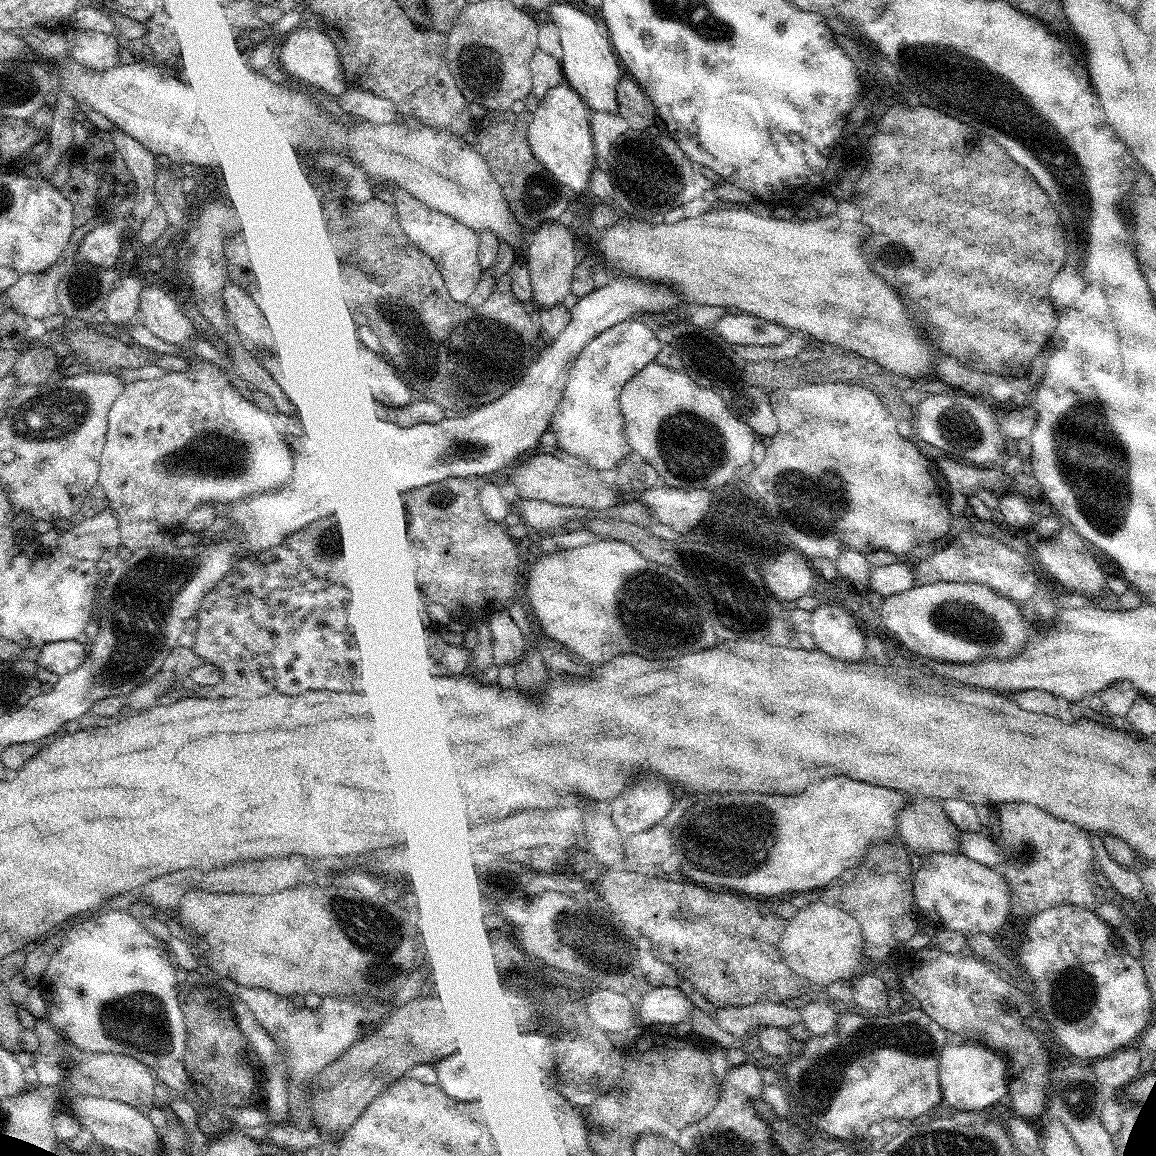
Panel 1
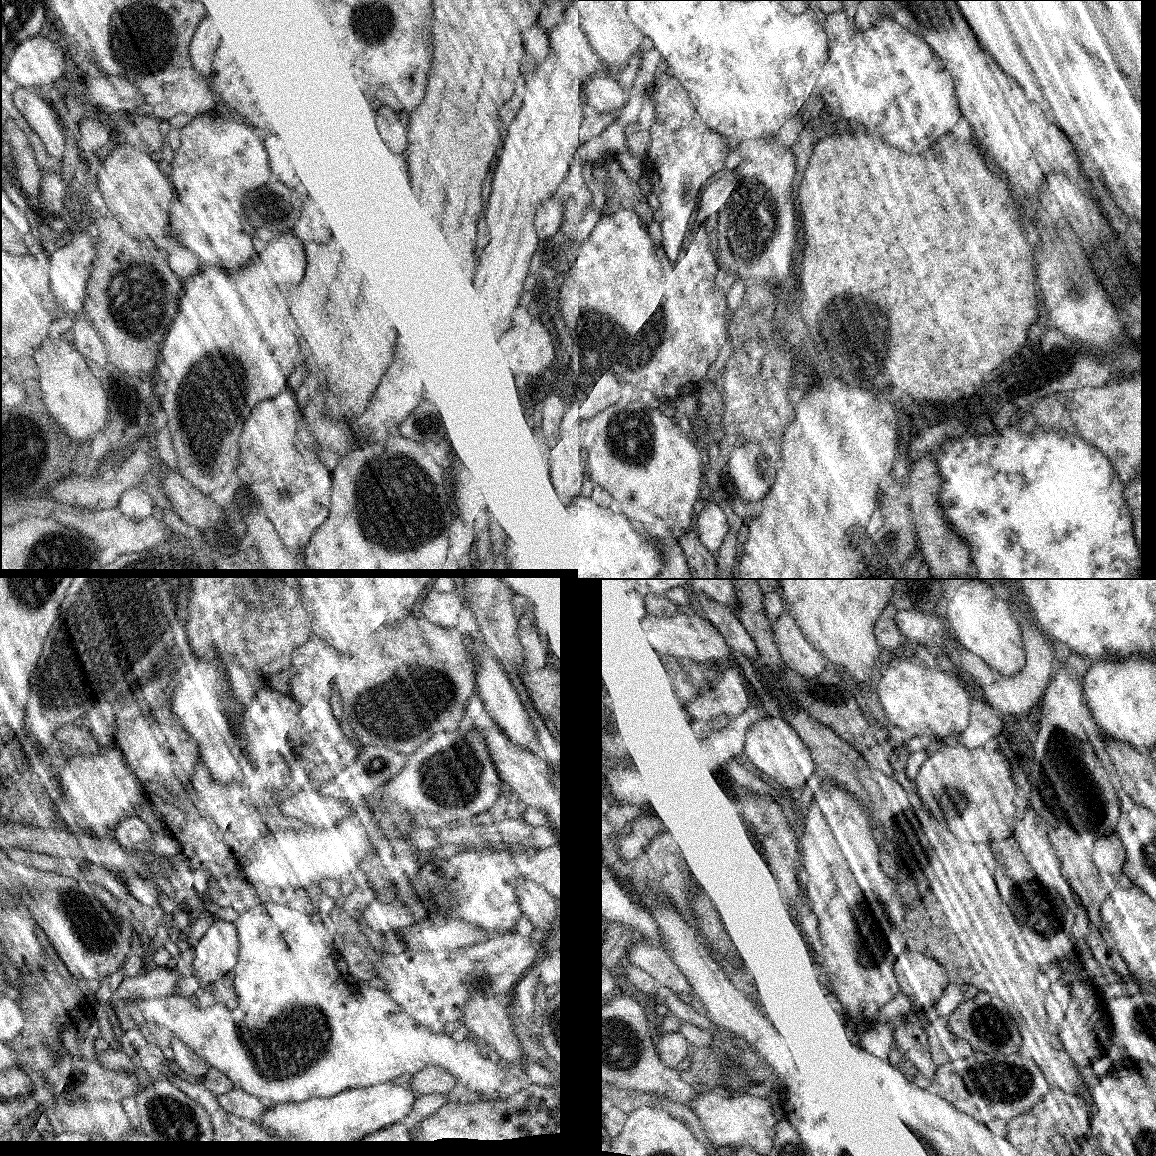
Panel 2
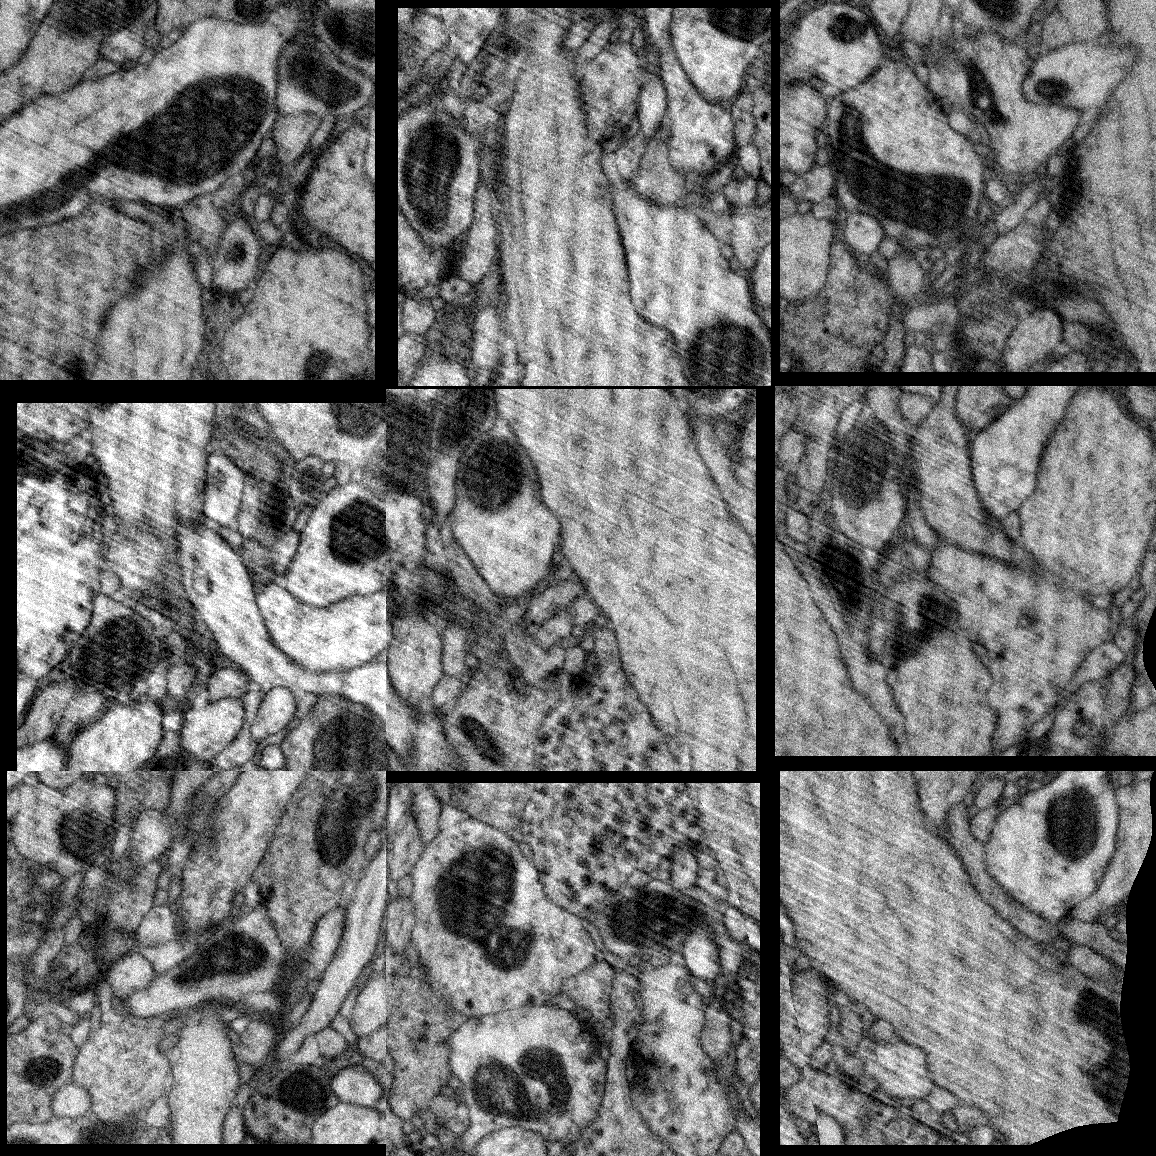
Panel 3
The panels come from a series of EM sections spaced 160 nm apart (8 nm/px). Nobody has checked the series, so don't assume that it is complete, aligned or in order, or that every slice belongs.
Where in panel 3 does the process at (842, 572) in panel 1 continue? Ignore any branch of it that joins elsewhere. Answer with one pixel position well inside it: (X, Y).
(409, 349)

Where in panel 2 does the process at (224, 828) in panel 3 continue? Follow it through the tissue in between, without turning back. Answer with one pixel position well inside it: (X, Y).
(775, 748)

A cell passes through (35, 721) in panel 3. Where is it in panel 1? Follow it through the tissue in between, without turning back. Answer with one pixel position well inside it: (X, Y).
(638, 111)

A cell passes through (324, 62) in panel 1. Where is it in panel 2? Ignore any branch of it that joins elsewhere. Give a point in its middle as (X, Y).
(923, 980)

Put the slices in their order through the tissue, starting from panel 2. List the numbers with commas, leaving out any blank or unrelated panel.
2, 1, 3

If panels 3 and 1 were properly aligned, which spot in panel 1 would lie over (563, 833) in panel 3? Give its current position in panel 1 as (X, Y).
(250, 566)

